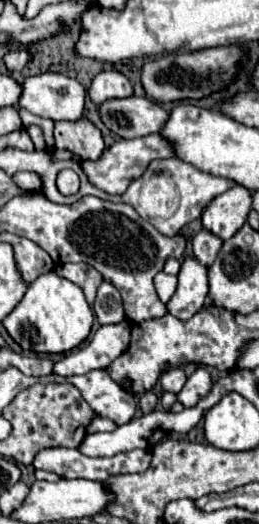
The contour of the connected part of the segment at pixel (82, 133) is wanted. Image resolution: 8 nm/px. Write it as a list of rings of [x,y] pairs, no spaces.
[[[88,119],[55,123],[55,149],[71,149],[81,159],[97,159],[103,153],[101,131]]]

